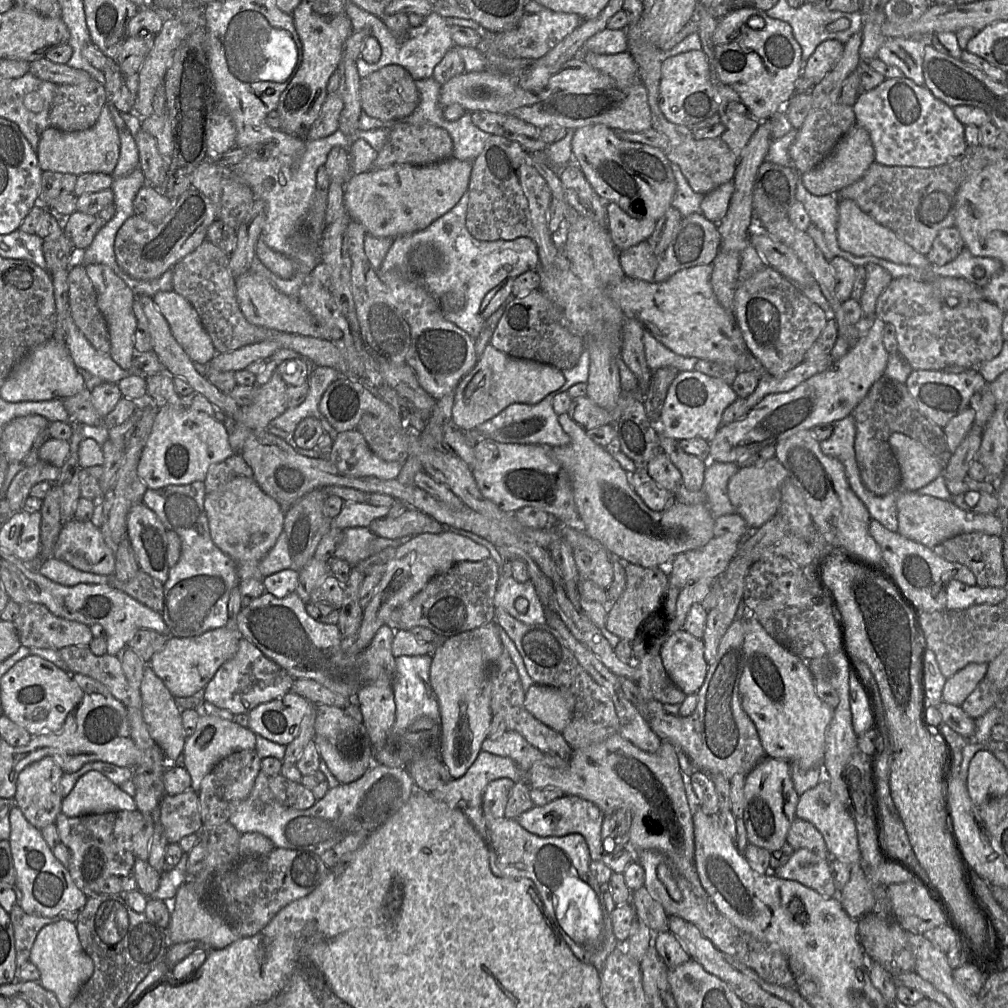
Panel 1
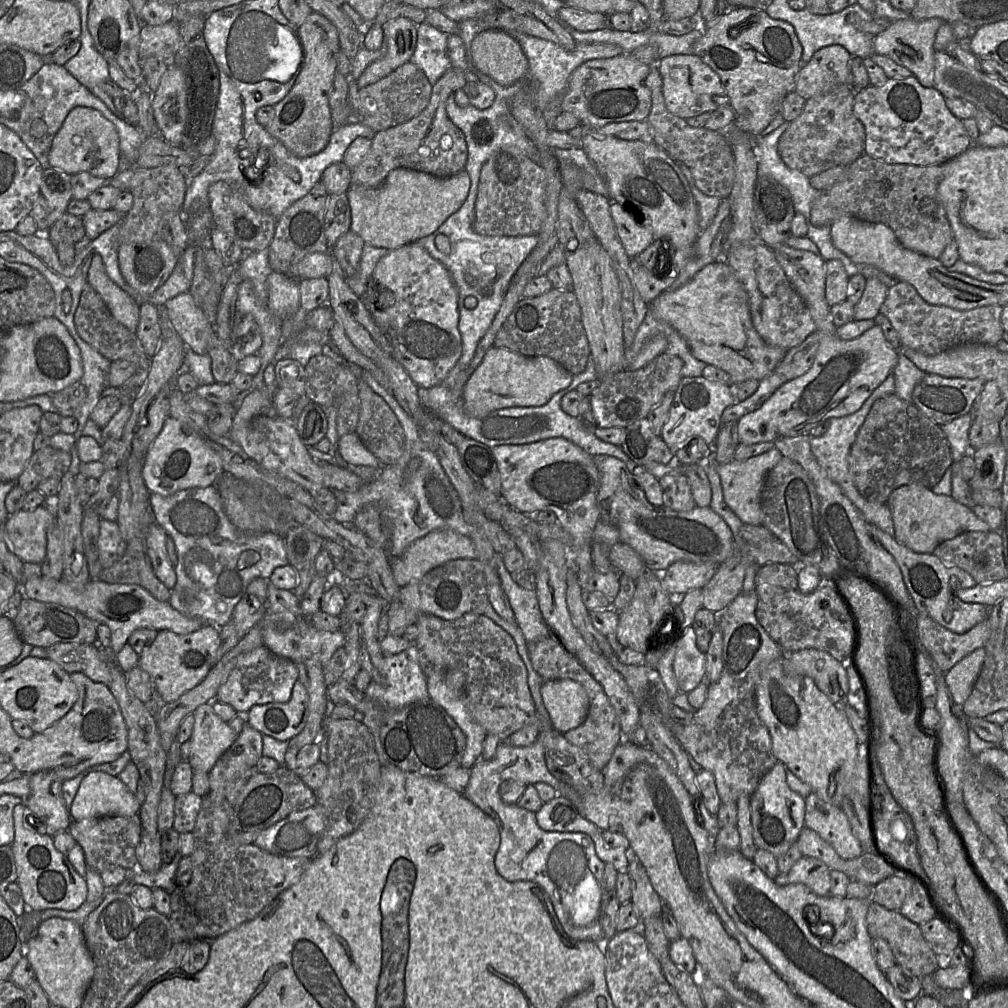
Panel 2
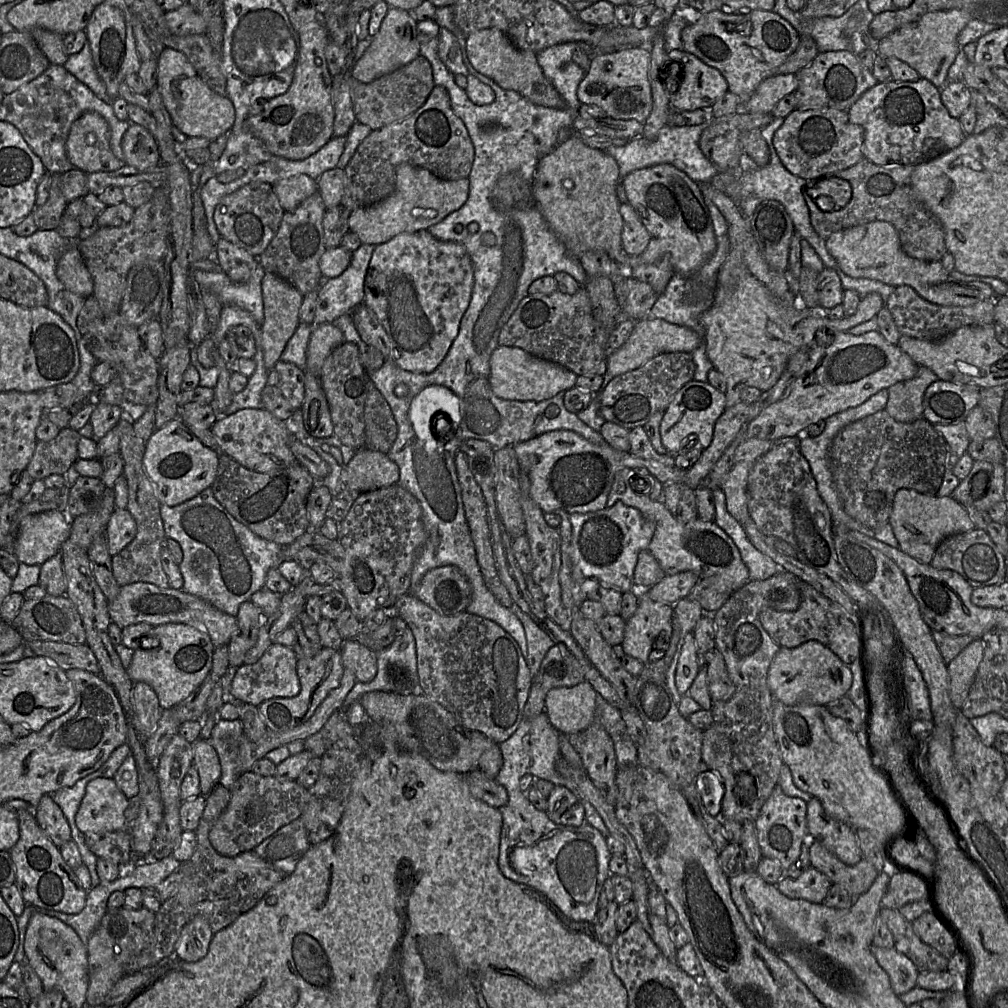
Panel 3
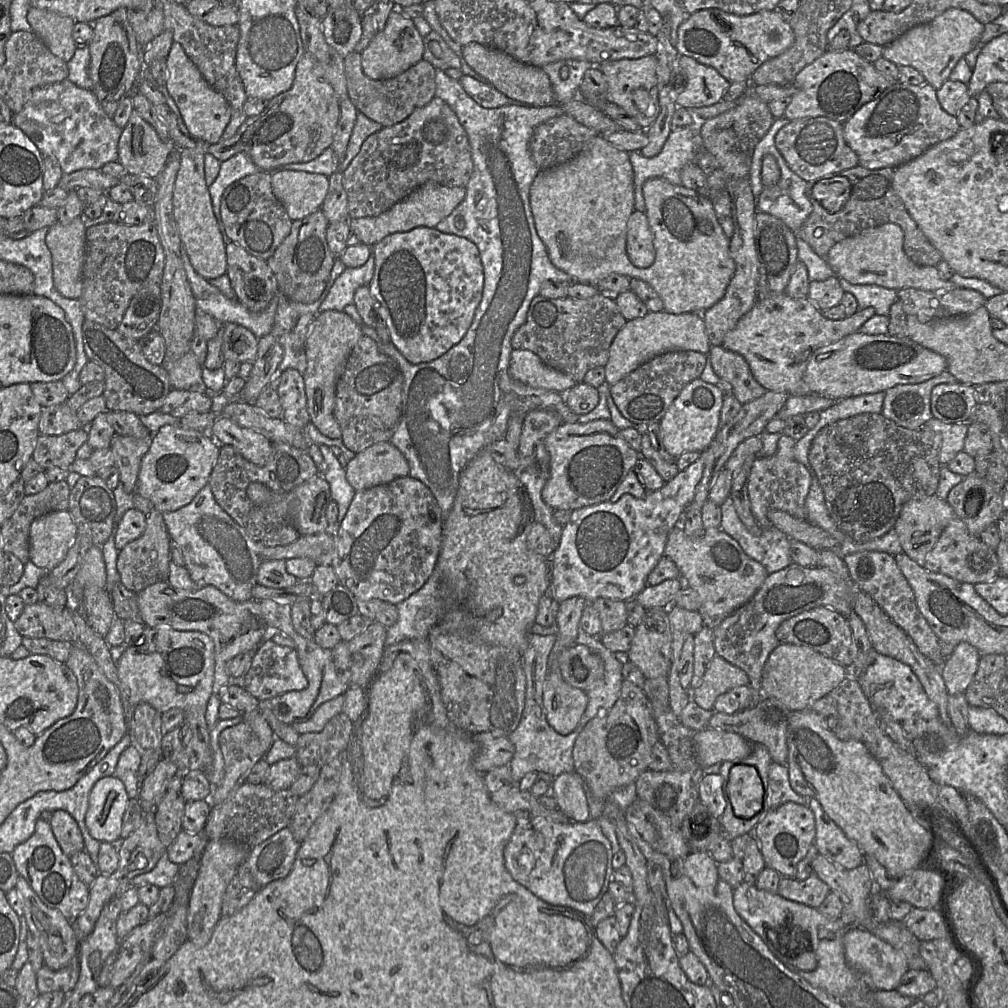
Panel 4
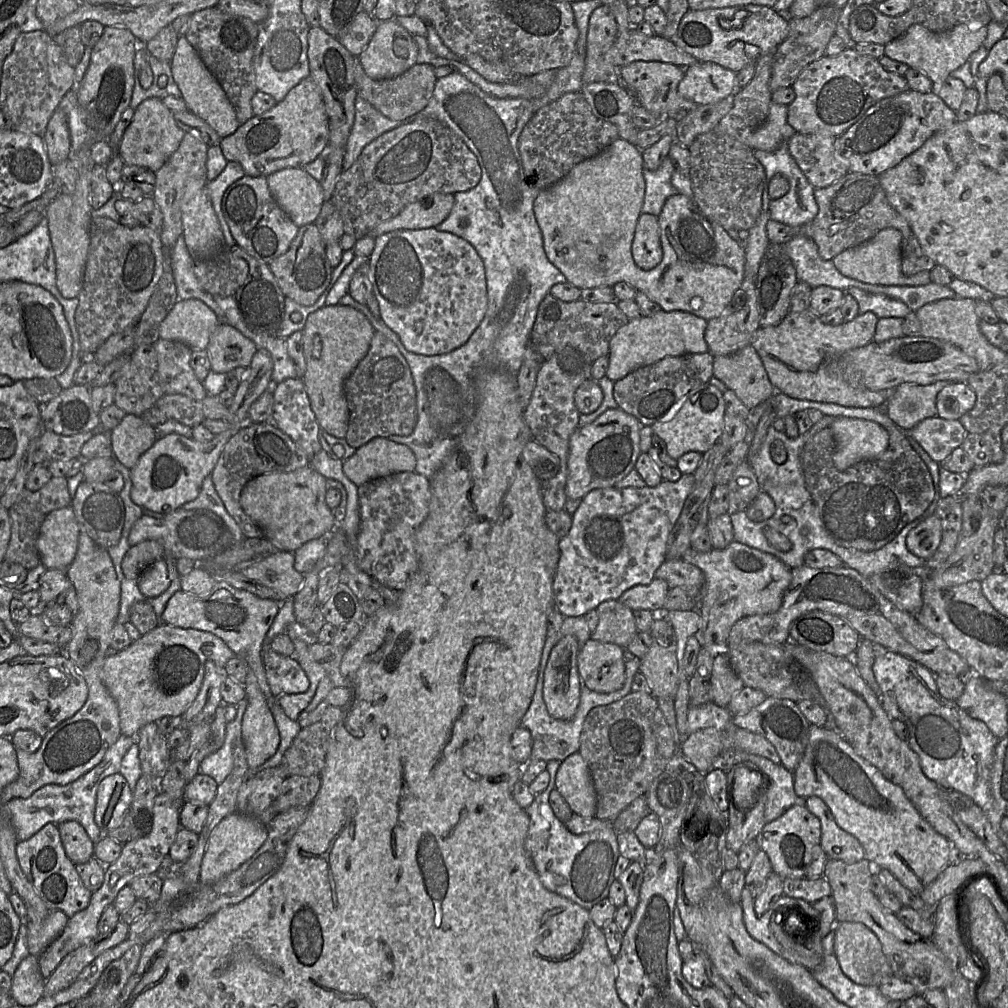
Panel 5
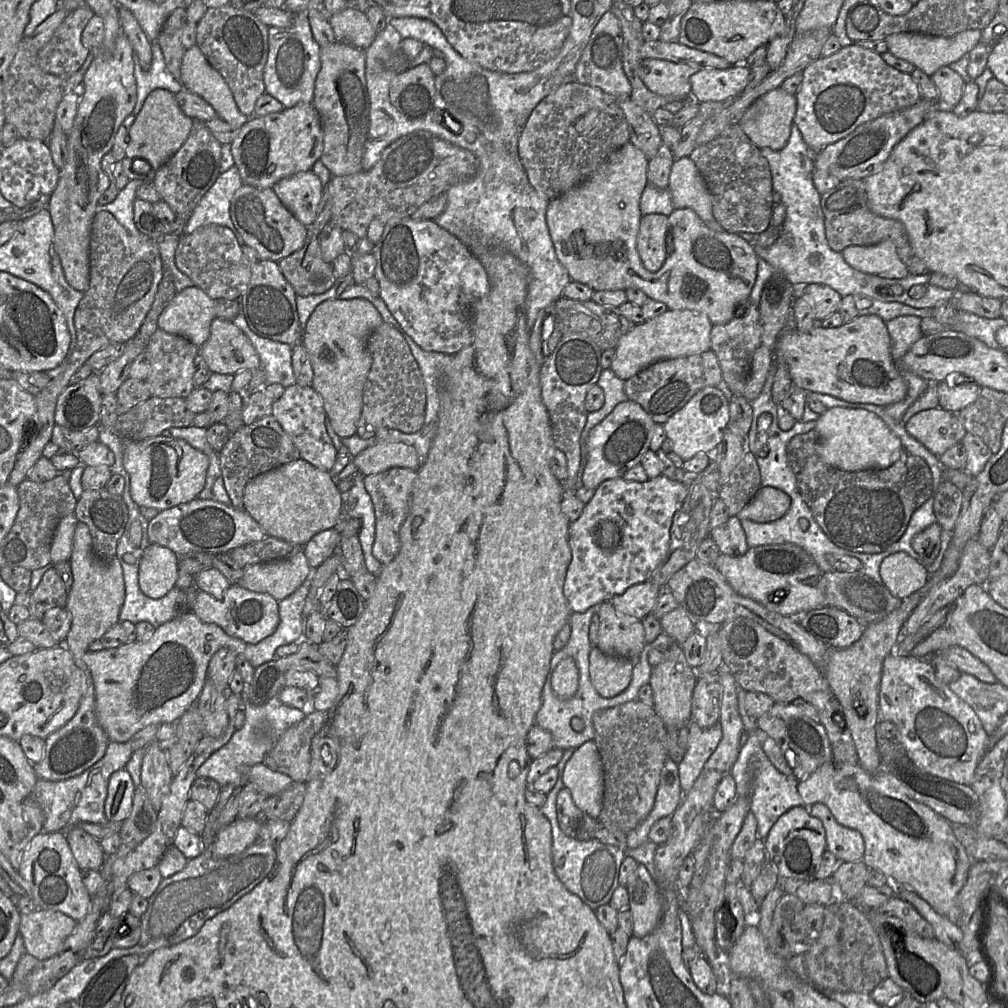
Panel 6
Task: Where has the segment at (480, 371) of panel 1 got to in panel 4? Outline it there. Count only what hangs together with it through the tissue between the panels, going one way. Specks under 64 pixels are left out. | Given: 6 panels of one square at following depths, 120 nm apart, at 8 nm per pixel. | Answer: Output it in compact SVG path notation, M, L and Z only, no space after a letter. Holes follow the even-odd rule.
M513 349L509 375L533 388L566 393L577 382L568 374L548 366L538 355L527 349Z

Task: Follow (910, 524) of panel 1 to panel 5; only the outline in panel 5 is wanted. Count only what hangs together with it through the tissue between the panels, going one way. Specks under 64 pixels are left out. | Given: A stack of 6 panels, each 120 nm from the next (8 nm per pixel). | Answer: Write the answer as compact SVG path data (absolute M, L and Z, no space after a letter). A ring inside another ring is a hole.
M934 513L922 520L906 537L907 549L915 556L927 560L930 558L942 539L942 524Z

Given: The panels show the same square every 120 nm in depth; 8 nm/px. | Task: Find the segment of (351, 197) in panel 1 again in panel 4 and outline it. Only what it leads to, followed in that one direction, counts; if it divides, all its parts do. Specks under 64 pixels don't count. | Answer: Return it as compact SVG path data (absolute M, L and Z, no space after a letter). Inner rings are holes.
M427 182L378 216L348 220L351 234L355 235L360 243L373 247L382 239L394 233L408 232L417 227L434 228L451 214L464 200L465 195L466 187L445 186L436 182Z

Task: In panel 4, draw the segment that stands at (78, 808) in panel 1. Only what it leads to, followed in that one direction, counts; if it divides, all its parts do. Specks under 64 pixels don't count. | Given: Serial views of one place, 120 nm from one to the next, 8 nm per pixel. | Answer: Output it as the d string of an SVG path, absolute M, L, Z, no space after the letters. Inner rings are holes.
M116 776L100 779L93 786L85 824L99 842L118 844L121 840L123 815L129 797L123 782Z

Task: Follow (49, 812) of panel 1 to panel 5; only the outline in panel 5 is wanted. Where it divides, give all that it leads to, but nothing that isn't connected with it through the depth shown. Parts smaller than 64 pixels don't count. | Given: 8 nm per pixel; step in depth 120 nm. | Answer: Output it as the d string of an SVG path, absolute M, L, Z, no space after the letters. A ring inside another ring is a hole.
M65 821L57 825L67 857L74 864L82 864L94 857L95 843L77 821Z

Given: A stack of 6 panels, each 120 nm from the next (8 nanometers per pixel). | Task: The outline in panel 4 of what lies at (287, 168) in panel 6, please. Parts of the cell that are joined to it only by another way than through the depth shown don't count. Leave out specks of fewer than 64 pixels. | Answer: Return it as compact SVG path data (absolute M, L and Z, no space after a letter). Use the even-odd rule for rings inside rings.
M304 52L299 60L292 87L272 100L257 116L247 117L233 137L207 145L206 152L220 162L237 153L247 154L260 171L272 173L292 163L306 163L329 148L339 119L339 104L325 71L316 58Z

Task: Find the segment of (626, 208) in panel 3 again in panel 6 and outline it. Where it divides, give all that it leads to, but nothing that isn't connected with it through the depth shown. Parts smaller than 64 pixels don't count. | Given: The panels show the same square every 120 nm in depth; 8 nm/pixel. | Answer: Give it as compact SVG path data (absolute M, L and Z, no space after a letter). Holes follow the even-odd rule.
M642 215L637 235L637 251L644 267L650 272L658 271L668 256L667 234L668 216Z

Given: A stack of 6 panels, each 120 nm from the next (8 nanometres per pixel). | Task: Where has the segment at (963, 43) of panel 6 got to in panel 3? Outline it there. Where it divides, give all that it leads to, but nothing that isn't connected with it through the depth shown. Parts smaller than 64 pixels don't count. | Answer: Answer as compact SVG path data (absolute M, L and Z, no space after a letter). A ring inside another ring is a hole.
M951 9L928 13L916 22L895 30L876 42L877 54L883 58L897 58L913 68L921 78L942 89L948 82L948 70L962 47L958 44L958 35L971 21L969 13Z

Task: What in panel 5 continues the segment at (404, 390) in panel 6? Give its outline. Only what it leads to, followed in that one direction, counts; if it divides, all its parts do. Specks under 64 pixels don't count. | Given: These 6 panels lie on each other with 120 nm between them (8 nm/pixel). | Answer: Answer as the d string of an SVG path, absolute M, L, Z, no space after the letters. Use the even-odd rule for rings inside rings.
M375 331L366 356L344 381L349 409L345 440L358 449L376 437L408 436L417 423L416 388L410 367L397 346Z

